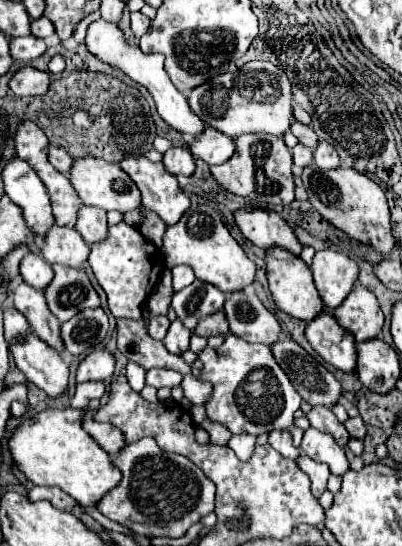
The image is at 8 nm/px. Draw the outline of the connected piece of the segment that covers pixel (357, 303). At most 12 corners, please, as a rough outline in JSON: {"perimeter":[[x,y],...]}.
{"perimeter":[[362,284],[334,308],[356,342],[378,336],[384,314]]}

